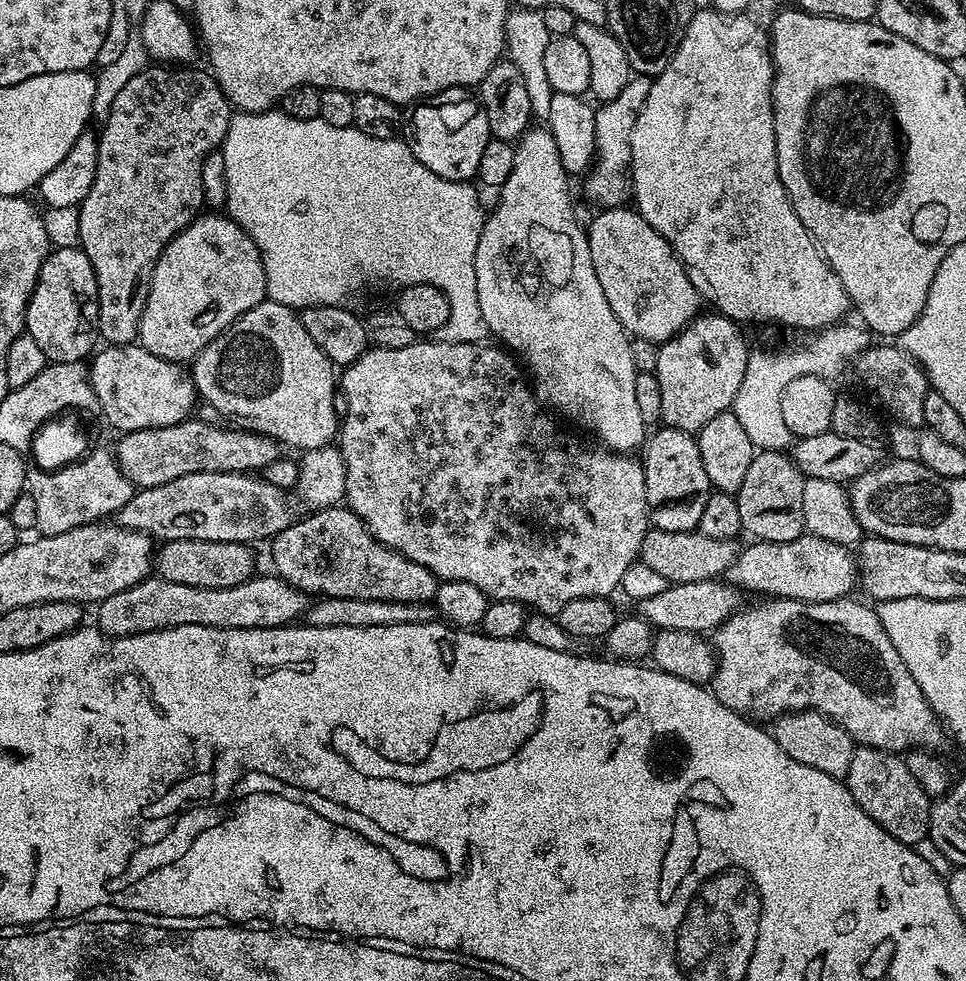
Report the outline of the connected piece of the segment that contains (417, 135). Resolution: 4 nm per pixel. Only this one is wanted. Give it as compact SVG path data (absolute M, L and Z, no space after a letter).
M451 88L420 97L407 109L402 132L414 158L418 158L426 170L438 174L438 178L461 182L475 177L486 142L493 139L490 122L486 122L486 110L466 88Z

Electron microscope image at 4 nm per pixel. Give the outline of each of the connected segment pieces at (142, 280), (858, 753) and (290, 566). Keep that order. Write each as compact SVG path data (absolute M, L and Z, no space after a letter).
M148 66L144 71L136 74L130 82L127 82L126 86L122 87L113 105L110 106L108 117L102 121L101 128L104 129L99 129L98 132L100 145L98 146L98 170L94 174L94 186L90 186L90 194L86 194L86 198L78 206L80 213L78 225L81 231L79 247L84 249L86 258L90 258L98 282L98 322L96 323L98 336L101 341L112 346L131 344L139 337L140 319L142 318L142 310L146 306L148 287L152 281L154 266L164 247L191 220L201 215L202 209L205 207L204 191L202 190L202 166L205 158L223 145L226 130L234 115L233 109L224 97L224 91L218 86L215 76L207 71L204 71L205 73L195 72L194 69L195 67L192 66Z
M859 745L851 758L850 770L847 771L844 781L862 810L870 814L870 818L874 818L874 822L878 822L878 826L882 826L882 830L890 834L890 838L898 838L898 842L913 846L920 846L920 843L928 840L930 797L924 793L922 786L918 786L914 774L910 774L910 766L906 766L903 755Z
M321 508L308 515L270 540L275 575L288 584L309 594L317 592L315 595L320 598L366 598L407 604L435 601L441 583L435 574L378 542L351 508Z

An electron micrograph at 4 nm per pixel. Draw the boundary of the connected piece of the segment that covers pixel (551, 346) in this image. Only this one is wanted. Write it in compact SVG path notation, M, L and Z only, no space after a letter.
M529 127L515 145L515 150L514 170L510 170L510 178L506 178L506 182L498 190L500 201L497 202L496 209L493 212L491 209L487 213L484 229L478 238L478 250L474 254L474 278L478 278L478 307L482 309L482 318L486 318L489 333L493 337L497 336L501 340L497 341L505 349L511 350L522 360L524 356L523 363L526 365L531 379L535 381L536 398L545 409L551 410L553 413L561 412L566 419L573 420L578 427L593 432L600 439L597 441L603 447L617 454L635 453L645 443L646 425L642 414L638 414L638 401L634 395L634 378L637 371L632 357L632 340L618 322L614 310L610 310L610 302L606 302L606 294L602 294L602 282L598 282L598 274L594 274L594 262L590 258L588 233L582 227L581 221L577 220L574 199L572 200L571 194L568 193L569 173L565 172L562 166L562 158L558 158L558 146L554 146L554 138L547 127Z

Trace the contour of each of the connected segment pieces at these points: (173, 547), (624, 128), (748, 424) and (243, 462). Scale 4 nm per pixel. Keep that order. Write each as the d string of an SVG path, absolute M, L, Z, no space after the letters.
M166 540L155 549L154 572L161 580L182 582L182 586L199 588L229 588L251 580L256 568L253 549L238 542L209 540Z
M633 75L628 84L622 86L622 94L618 94L618 98L605 100L596 108L596 117L594 118L596 158L592 161L592 166L583 180L585 179L584 192L589 196L587 199L597 209L622 208L629 203L632 196L630 138L634 134L634 122L638 118L643 104L646 103L646 94L650 94L651 85L652 80L649 77Z
M841 322L817 331L815 336L820 344L808 344L805 348L794 349L793 352L749 351L746 375L738 385L738 394L734 394L730 411L746 430L753 448L766 452L784 452L791 449L794 437L782 418L782 393L786 386L790 386L790 382L794 382L794 378L803 376L821 376L826 381L836 382L840 371L847 364L849 367L869 343L869 329L859 323L848 323Z
M189 418L174 426L147 428L125 432L119 437L114 455L120 473L137 489L162 486L162 482L174 482L182 474L199 472L259 473L270 462L281 459L282 448L261 432L249 432L240 426L219 428L207 425L197 418Z

